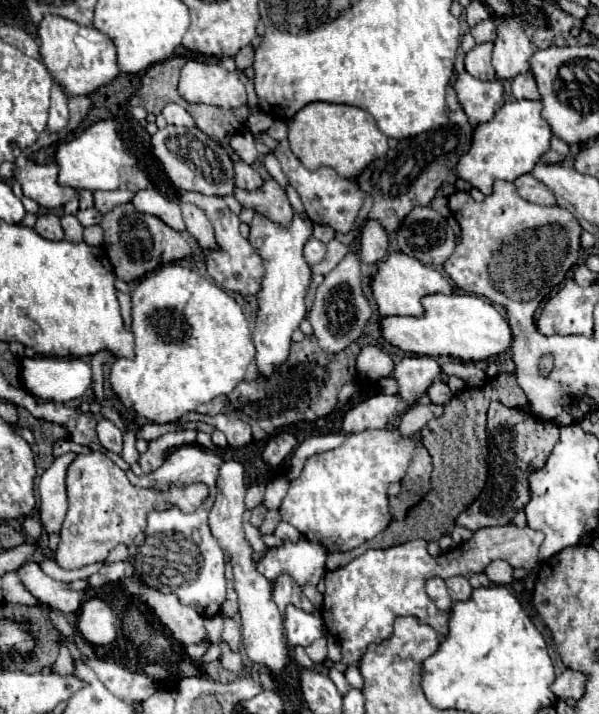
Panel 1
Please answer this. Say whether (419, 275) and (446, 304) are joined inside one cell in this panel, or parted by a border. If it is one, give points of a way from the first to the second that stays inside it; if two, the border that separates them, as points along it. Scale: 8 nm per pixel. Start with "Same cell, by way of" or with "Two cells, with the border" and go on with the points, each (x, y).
Two cells, with the border (382, 318), (391, 316), (423, 317), (425, 309), (421, 300), (424, 297), (436, 293), (452, 295), (456, 291)

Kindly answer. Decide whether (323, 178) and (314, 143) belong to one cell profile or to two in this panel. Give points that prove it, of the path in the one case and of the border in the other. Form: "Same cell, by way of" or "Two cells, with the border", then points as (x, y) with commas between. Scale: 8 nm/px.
Two cells, with the border (287, 139), (292, 153), (298, 157), (300, 163), (306, 169), (317, 171), (322, 167), (331, 167), (340, 177), (356, 182)

